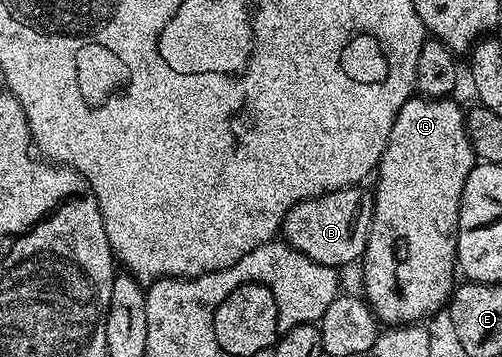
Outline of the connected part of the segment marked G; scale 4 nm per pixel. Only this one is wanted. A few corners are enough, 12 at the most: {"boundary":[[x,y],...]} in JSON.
{"boundary":[[455,98],[402,105],[374,172],[366,300],[443,308],[474,165]]}

